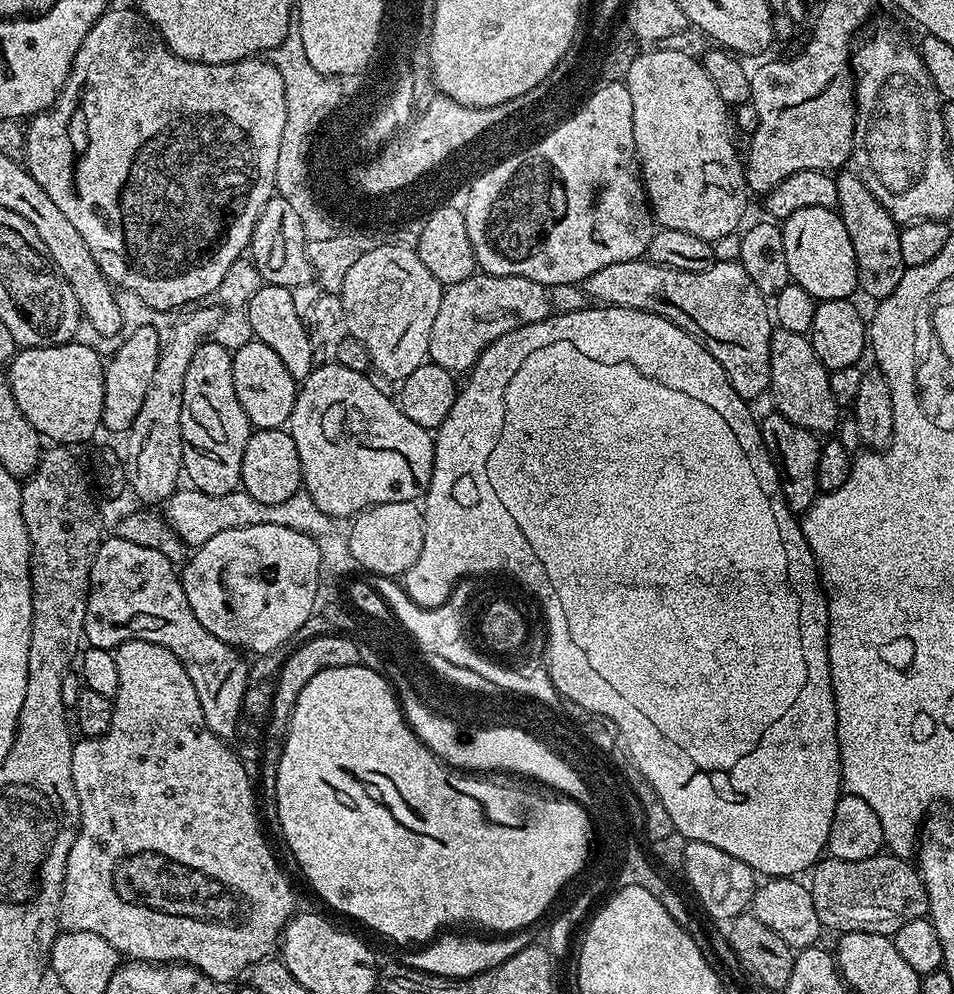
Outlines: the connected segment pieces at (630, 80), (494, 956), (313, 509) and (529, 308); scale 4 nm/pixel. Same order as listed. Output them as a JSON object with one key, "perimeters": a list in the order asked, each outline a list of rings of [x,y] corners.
{"perimeters":[[[[672,46],[657,47],[660,48],[657,52],[641,51],[633,58],[633,64],[629,67],[626,75],[626,83],[630,90],[630,106],[634,106],[634,146],[636,147],[636,159],[640,162],[640,175],[644,182],[644,195],[648,197],[655,223],[660,228],[683,230],[684,233],[694,234],[694,238],[702,238],[703,240],[714,241],[718,238],[726,238],[726,234],[737,231],[745,223],[744,211],[747,210],[748,199],[750,199],[748,181],[746,179],[746,164],[742,159],[741,153],[740,156],[736,153],[736,144],[732,141],[734,128],[730,123],[730,108],[729,105],[722,102],[722,97],[718,95],[714,82],[710,82],[703,63],[697,57],[695,60],[688,52],[679,52],[676,48],[668,47]]],[[[526,926],[519,932],[509,933],[503,936],[460,936],[455,932],[446,932],[433,939],[424,947],[410,950],[402,962],[410,970],[434,973],[444,977],[470,977],[478,973],[493,971],[507,958],[518,954],[519,950],[537,941],[538,928]]],[[[184,486],[167,497],[164,506],[163,518],[192,550],[206,543],[219,531],[234,530],[236,527],[286,526],[290,530],[300,531],[313,538],[323,538],[333,531],[332,524],[334,524],[333,517],[318,510],[318,506],[314,506],[310,494],[303,490],[286,498],[286,502],[271,504],[270,502],[258,502],[258,498],[250,498],[250,494],[243,490],[221,496],[207,496],[197,492],[191,486]]],[[[474,274],[462,282],[447,285],[434,326],[430,329],[428,360],[450,373],[467,373],[478,362],[486,346],[502,338],[502,334],[510,334],[510,330],[542,322],[553,315],[554,307],[548,301],[548,292],[545,285],[517,276]]]]}

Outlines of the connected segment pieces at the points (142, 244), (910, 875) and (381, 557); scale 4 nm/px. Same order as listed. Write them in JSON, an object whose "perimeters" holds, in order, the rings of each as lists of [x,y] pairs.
{"perimeters":[[[[112,6],[109,7],[107,12],[100,15],[98,22],[94,22],[94,26],[90,26],[90,34],[86,34],[86,38],[82,38],[82,46],[78,46],[78,54],[74,58],[70,74],[66,78],[66,82],[51,108],[47,112],[39,112],[38,115],[31,117],[27,121],[22,160],[27,167],[28,173],[34,178],[34,182],[38,182],[38,186],[42,186],[42,190],[46,190],[46,194],[50,194],[50,198],[57,204],[58,210],[62,210],[62,214],[66,214],[66,218],[70,218],[70,222],[78,229],[78,234],[82,234],[83,240],[86,241],[86,246],[90,246],[90,254],[94,254],[94,262],[98,262],[104,277],[111,280],[117,289],[123,290],[125,288],[126,291],[133,292],[146,307],[157,308],[160,312],[168,312],[171,308],[182,307],[183,304],[193,303],[192,305],[195,305],[197,302],[200,302],[195,302],[195,300],[200,300],[203,296],[210,295],[211,292],[213,295],[219,289],[222,278],[226,278],[226,270],[230,270],[230,266],[234,266],[234,262],[241,259],[249,251],[252,235],[254,234],[254,226],[258,222],[266,202],[272,200],[276,191],[274,170],[278,170],[278,146],[282,143],[282,130],[284,127],[286,127],[286,90],[282,86],[282,74],[278,74],[278,70],[272,65],[271,59],[249,58],[247,60],[239,60],[238,62],[230,62],[229,64],[203,64],[193,60],[183,60],[181,56],[176,56],[170,51],[168,44],[156,31],[156,27],[135,7],[116,8],[116,6]]],[[[881,854],[862,858],[858,862],[846,862],[824,858],[811,869],[810,887],[814,898],[814,910],[818,910],[818,918],[825,929],[833,928],[836,934],[846,932],[869,932],[891,936],[906,922],[927,917],[928,895],[924,889],[924,879],[915,867],[908,865],[909,861],[902,856]]],[[[407,500],[376,504],[364,509],[351,524],[352,529],[346,532],[350,554],[354,554],[357,565],[372,572],[373,577],[403,577],[404,572],[418,562],[418,554],[422,554],[424,514],[419,503]]]]}

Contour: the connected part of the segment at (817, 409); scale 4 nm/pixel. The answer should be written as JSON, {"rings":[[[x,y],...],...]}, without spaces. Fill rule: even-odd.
{"rings":[[[778,326],[771,329],[769,338],[769,382],[770,395],[776,403],[775,411],[786,417],[791,423],[796,423],[800,427],[815,434],[830,432],[832,434],[836,428],[836,419],[840,416],[841,405],[838,403],[835,394],[830,386],[830,372],[824,364],[814,354],[814,346],[808,336],[794,334],[794,330],[782,330]]]}

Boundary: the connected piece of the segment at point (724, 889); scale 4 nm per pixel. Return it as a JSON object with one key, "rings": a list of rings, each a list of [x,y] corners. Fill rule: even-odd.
{"rings":[[[687,841],[684,848],[684,876],[692,887],[700,904],[713,916],[716,922],[726,918],[734,918],[738,914],[749,911],[752,895],[756,893],[757,873],[752,871],[746,862],[738,862],[734,854],[726,854],[726,850],[718,850],[718,846],[710,846],[710,842]]]}

